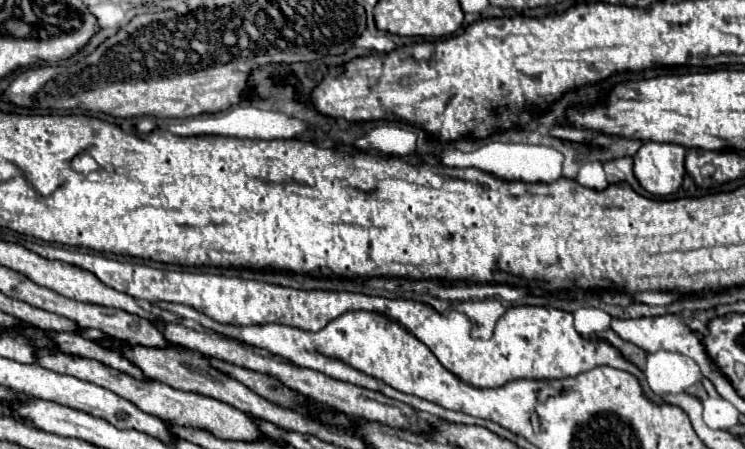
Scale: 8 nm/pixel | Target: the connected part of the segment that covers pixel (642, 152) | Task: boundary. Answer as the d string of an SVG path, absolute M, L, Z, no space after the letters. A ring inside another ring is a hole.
M645 142L635 154L635 178L653 196L677 194L685 178L685 146Z

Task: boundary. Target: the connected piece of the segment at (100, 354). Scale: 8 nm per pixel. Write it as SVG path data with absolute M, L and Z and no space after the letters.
M47 330L47 334L57 342L57 348L67 352L67 354L77 354L77 356L85 356L85 358L93 358L93 360L99 360L111 368L117 368L121 372L127 372L139 380L143 380L145 376L141 374L139 368L135 368L131 362L127 362L121 354L117 352L111 352L107 348L101 348L99 344L95 344L93 340L87 340L83 336L75 336L75 334L69 334L69 332L51 332Z

